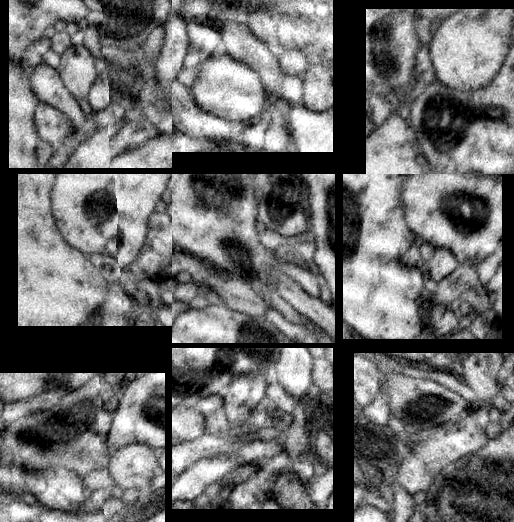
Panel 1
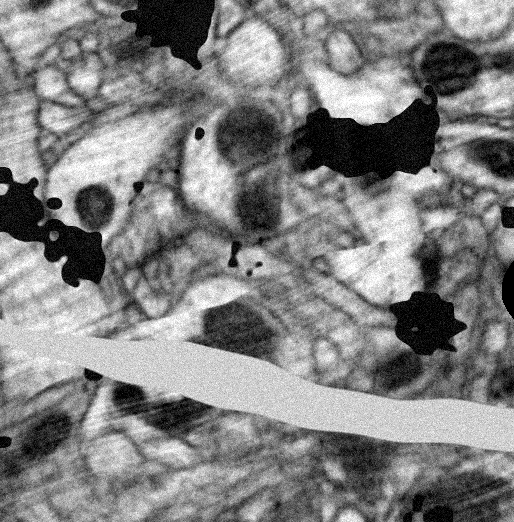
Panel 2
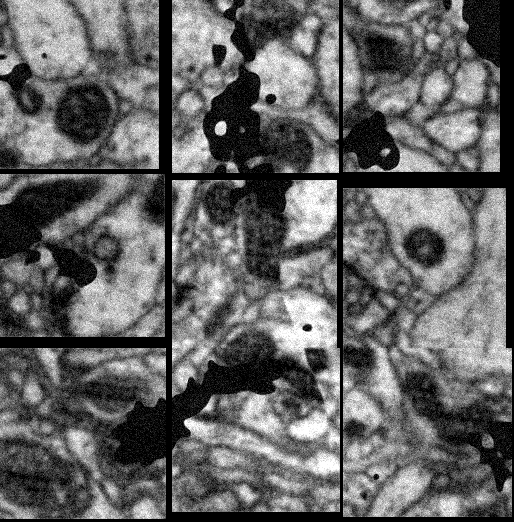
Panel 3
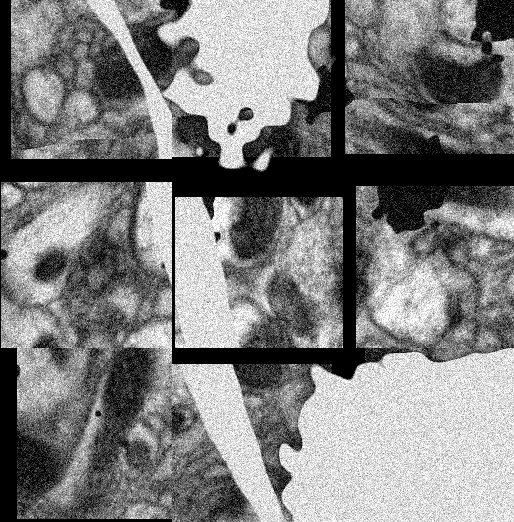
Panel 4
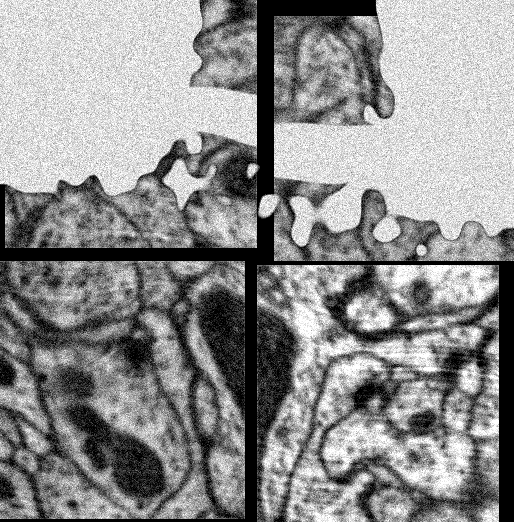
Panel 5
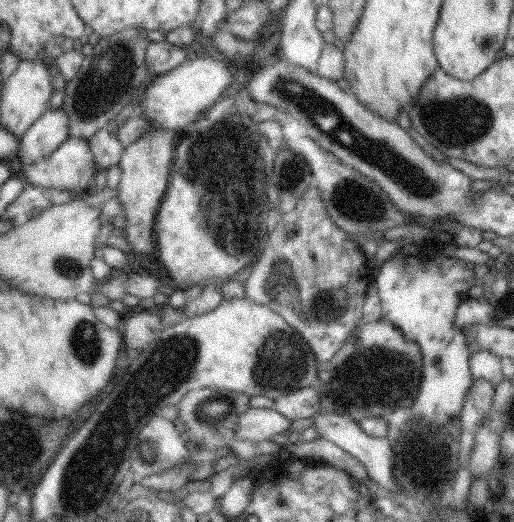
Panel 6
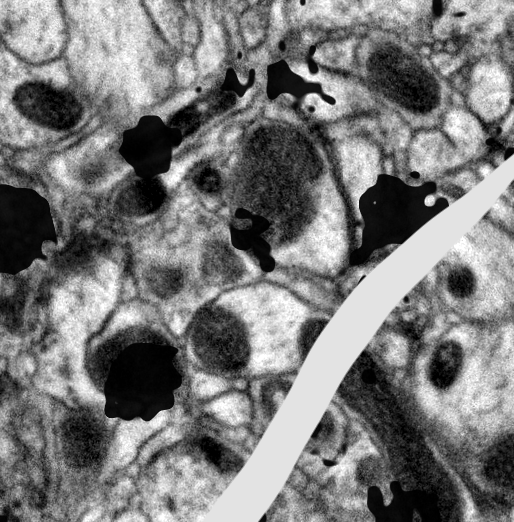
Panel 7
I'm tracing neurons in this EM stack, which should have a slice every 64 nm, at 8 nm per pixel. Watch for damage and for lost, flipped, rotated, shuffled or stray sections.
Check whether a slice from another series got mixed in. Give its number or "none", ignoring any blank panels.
5

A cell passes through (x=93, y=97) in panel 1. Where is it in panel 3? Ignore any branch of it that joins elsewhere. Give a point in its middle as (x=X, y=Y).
(x=393, y=100)

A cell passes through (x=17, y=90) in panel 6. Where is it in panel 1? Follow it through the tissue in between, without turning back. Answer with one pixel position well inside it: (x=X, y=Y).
(x=44, y=81)

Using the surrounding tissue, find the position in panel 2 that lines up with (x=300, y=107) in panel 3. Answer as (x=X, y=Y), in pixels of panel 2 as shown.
(x=228, y=86)

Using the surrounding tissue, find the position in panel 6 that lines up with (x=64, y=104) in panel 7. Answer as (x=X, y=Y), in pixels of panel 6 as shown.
(x=443, y=119)

